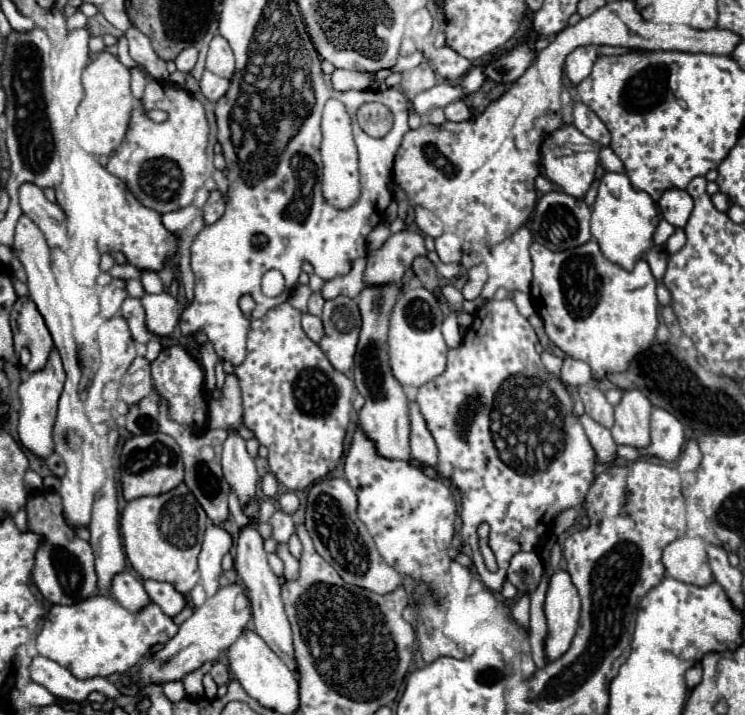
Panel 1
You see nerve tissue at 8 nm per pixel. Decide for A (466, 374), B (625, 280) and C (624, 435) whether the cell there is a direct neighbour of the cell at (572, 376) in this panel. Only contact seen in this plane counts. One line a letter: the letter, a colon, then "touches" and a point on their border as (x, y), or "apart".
A: touches (564, 383)
B: touches (583, 361)
C: apart

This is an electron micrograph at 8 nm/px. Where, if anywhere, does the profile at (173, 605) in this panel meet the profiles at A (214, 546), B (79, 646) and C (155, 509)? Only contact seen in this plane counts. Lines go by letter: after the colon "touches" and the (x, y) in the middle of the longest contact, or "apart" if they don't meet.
A: apart
B: touches (161, 609)
C: touches (166, 582)

